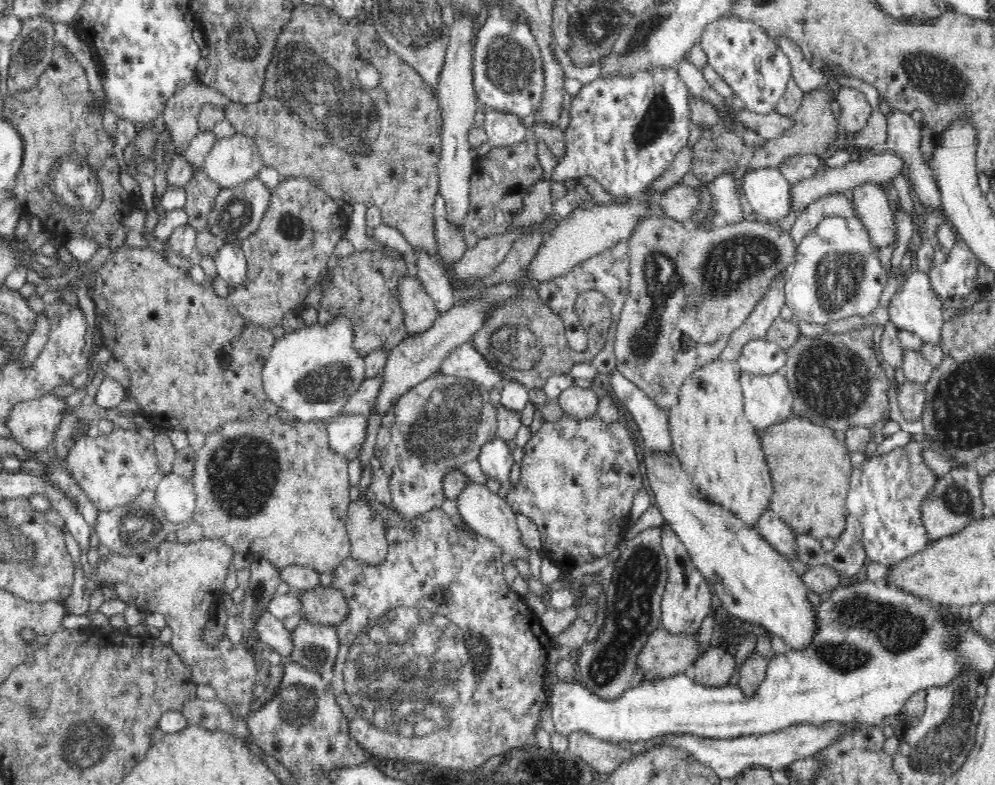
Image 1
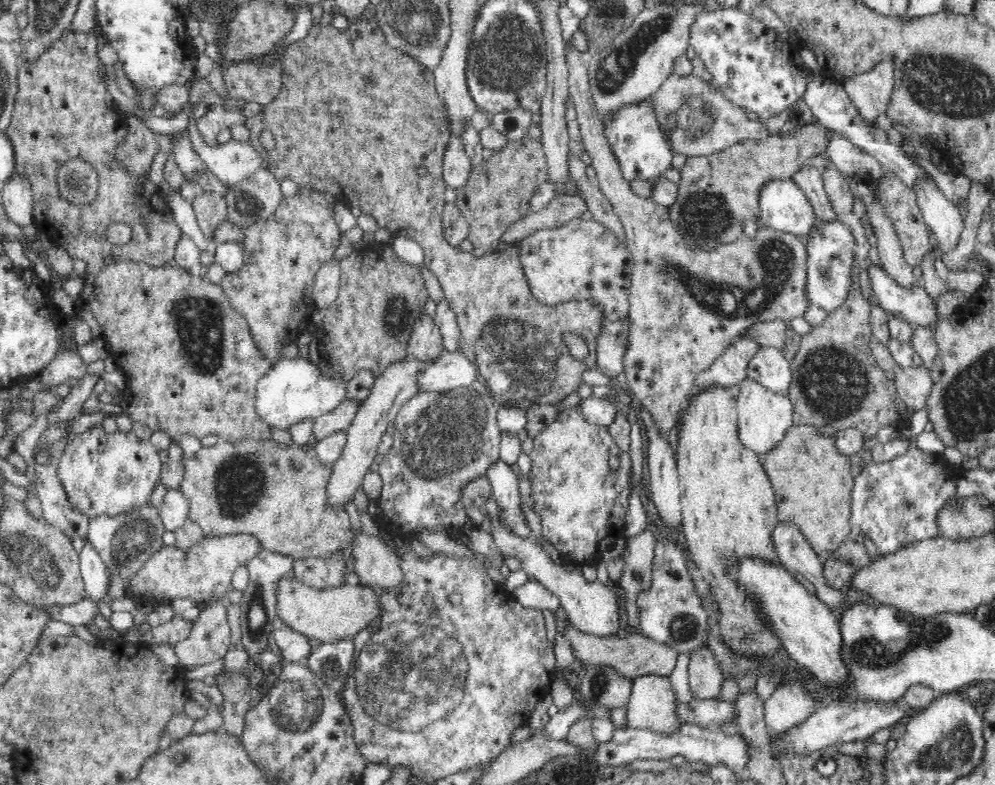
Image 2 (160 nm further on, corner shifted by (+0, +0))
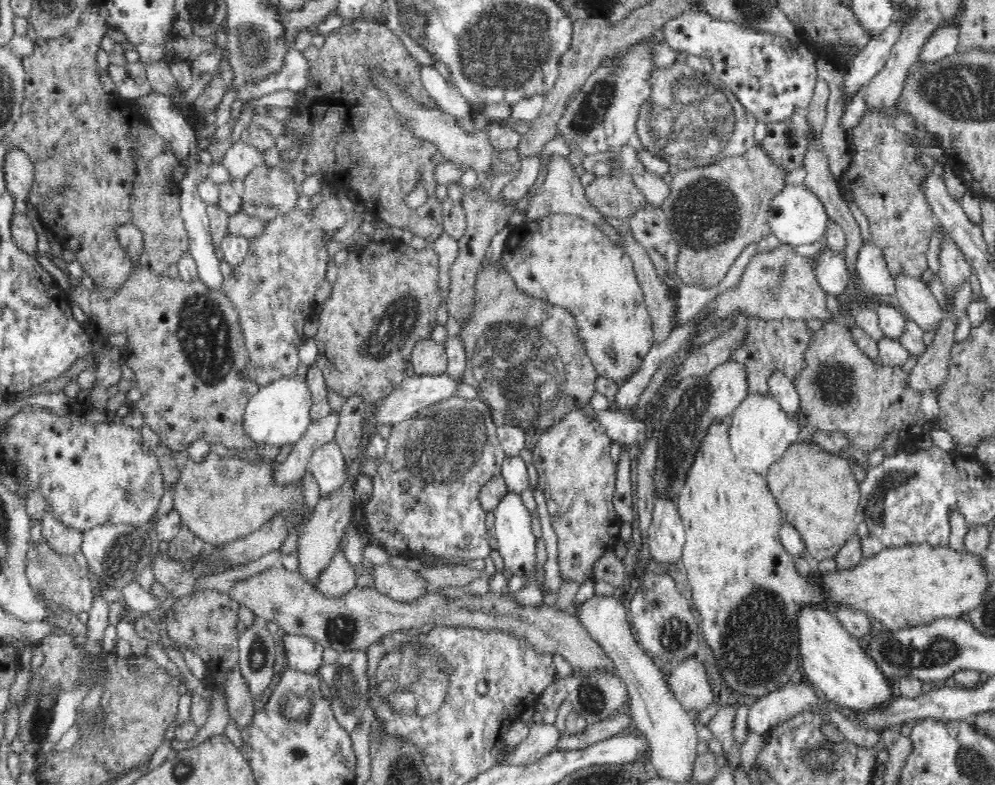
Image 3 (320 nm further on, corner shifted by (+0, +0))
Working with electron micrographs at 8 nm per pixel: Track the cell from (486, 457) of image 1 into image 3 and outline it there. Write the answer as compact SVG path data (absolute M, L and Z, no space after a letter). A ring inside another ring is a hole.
M506 489L491 511L495 516L494 528L491 534L497 539L498 550L503 558L504 568L519 576L530 574L536 560L536 536L532 532L530 510L524 504L521 494Z

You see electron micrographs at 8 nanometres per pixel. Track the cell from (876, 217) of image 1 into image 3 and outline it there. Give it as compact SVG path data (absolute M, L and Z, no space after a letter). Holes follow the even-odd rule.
M896 273L895 291L896 304L898 308L912 319L924 332L936 332L942 313L937 300L929 289L929 286L918 277L910 276L906 273Z

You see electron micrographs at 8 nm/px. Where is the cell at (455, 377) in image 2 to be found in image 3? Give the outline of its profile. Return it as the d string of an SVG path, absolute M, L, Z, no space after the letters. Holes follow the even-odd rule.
M442 372L442 374L413 373L395 387L395 390L386 396L376 409L372 410L375 412L372 419L376 421L376 426L394 425L428 406L443 402L444 398L451 398L452 394L460 394L460 398L477 398L479 396L471 384L466 384L463 378L453 378L447 372Z

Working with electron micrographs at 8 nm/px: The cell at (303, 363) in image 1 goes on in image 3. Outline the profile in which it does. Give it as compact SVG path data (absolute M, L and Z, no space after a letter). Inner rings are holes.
M297 375L281 376L264 383L258 393L250 398L244 415L244 427L260 445L262 443L275 446L294 444L312 422L311 406L313 406L313 397L306 380Z

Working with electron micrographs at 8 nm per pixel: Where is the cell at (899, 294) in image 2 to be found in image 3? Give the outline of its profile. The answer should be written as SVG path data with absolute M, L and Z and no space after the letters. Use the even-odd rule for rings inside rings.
M865 241L864 248L858 254L856 268L861 280L861 286L874 296L881 296L884 300L895 299L895 278L888 270L888 263L884 251L880 250L872 241Z

